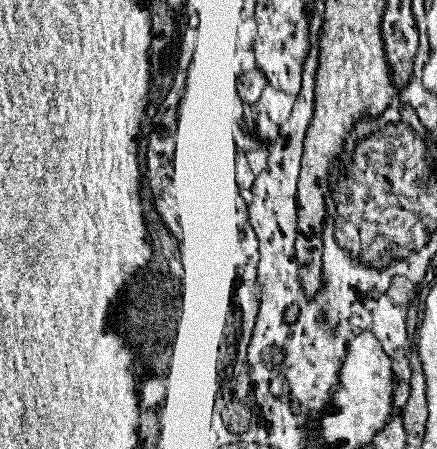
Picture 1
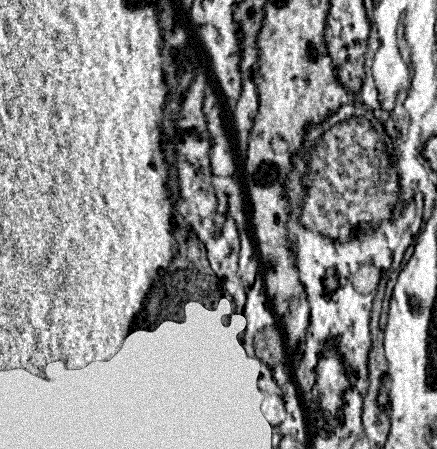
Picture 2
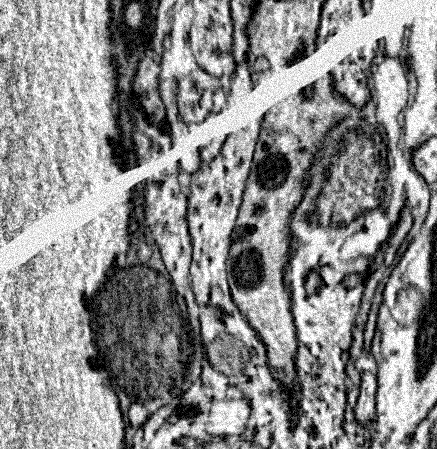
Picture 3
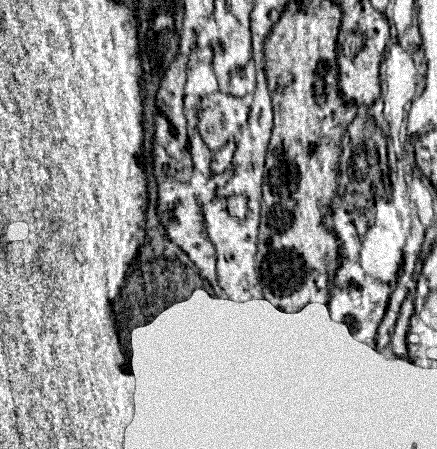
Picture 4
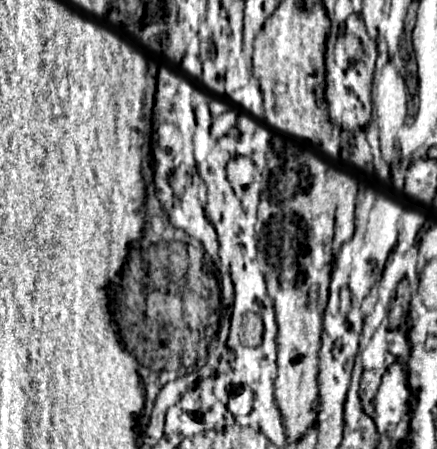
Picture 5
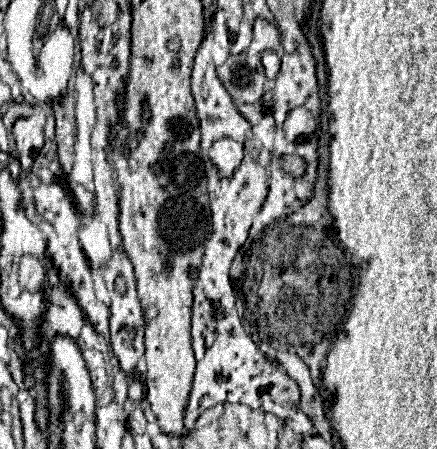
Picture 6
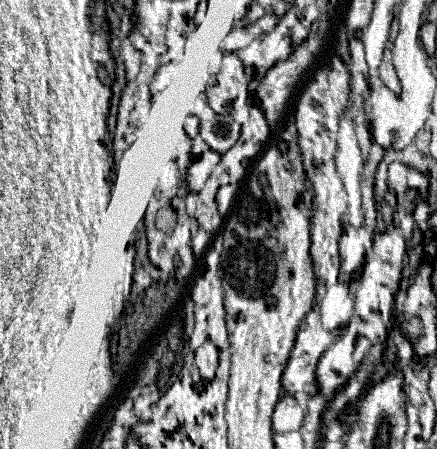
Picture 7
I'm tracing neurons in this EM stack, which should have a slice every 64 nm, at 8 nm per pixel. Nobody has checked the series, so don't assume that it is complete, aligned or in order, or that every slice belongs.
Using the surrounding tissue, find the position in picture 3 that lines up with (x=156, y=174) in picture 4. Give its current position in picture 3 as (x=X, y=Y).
(x=132, y=157)

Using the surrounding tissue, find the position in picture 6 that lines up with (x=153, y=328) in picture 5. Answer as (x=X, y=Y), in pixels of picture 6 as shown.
(x=310, y=307)

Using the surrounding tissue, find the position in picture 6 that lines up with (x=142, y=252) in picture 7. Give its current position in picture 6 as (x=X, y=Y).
(x=324, y=195)

